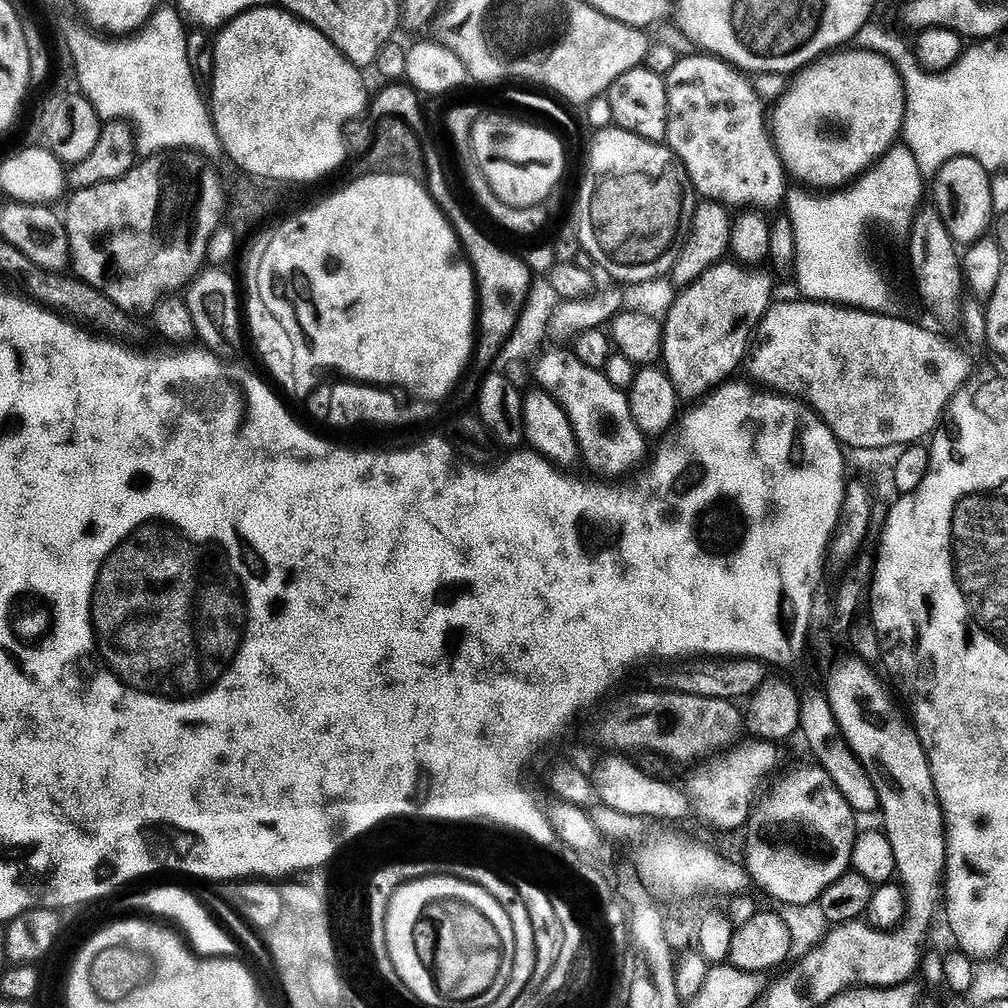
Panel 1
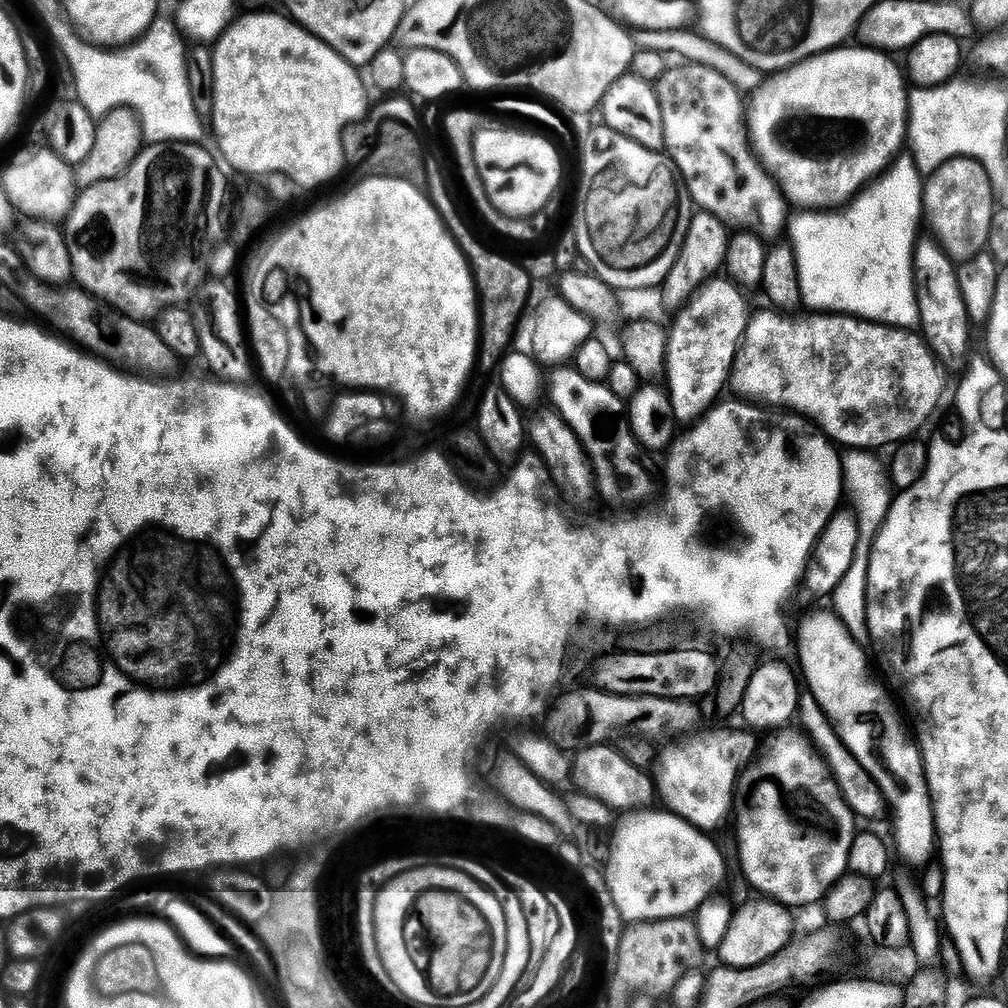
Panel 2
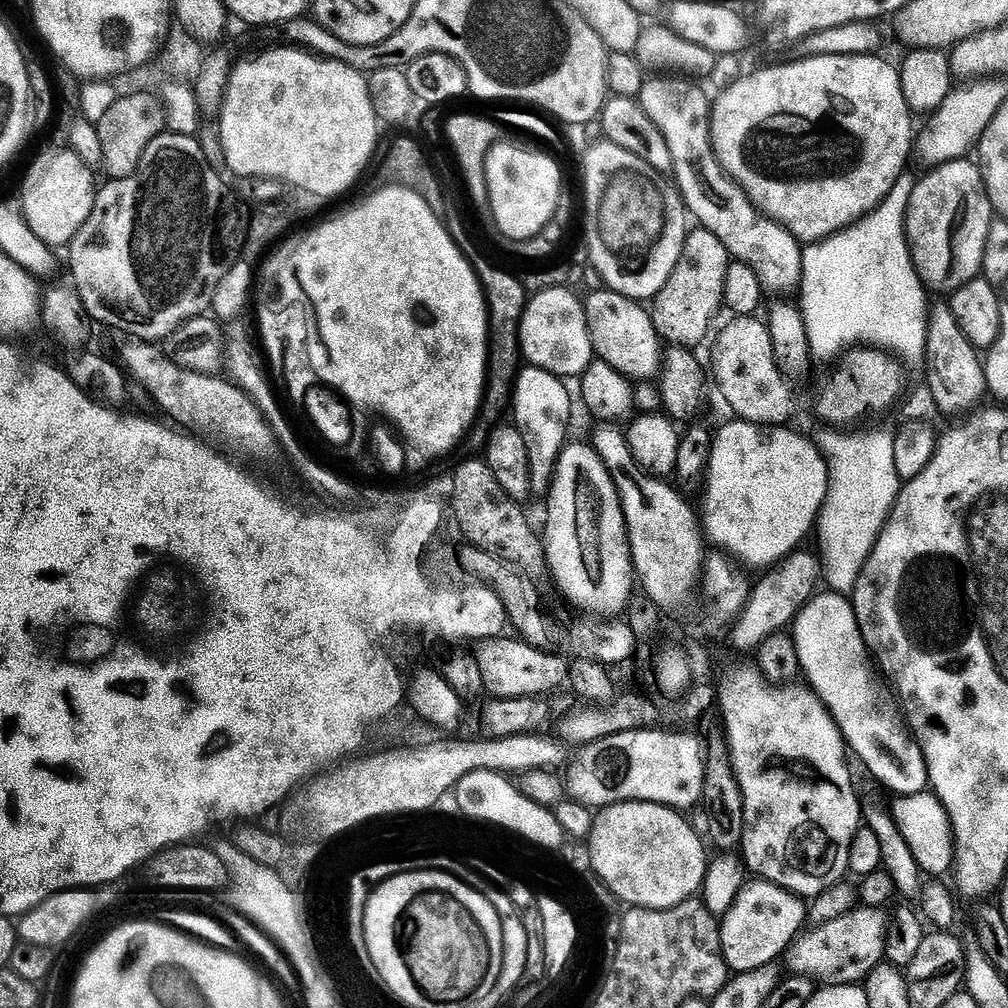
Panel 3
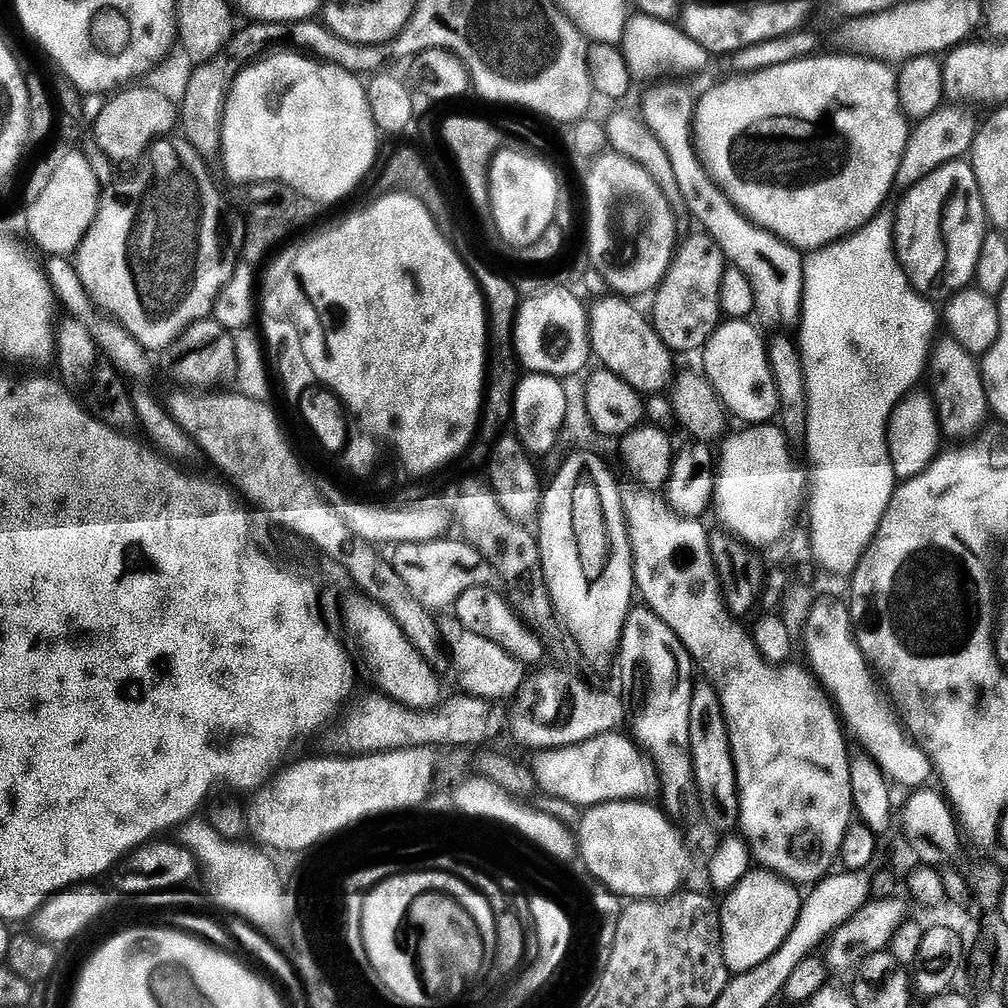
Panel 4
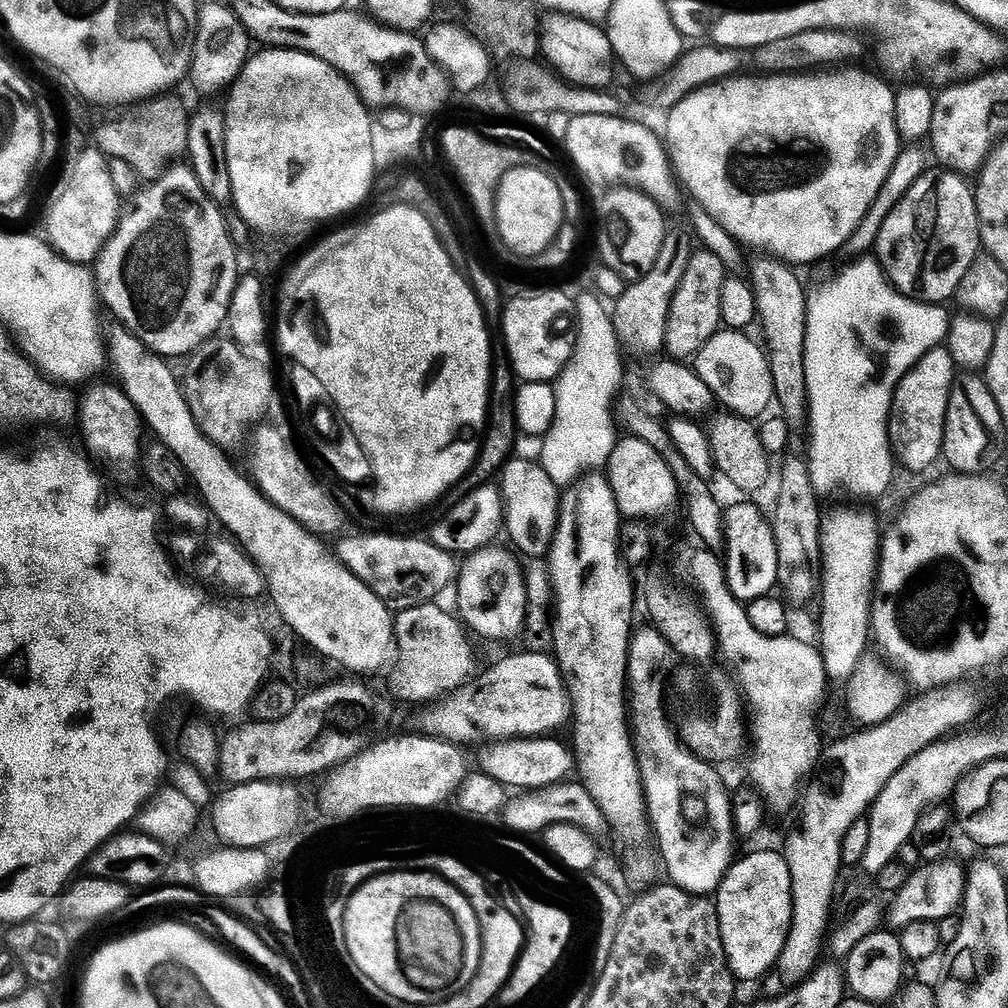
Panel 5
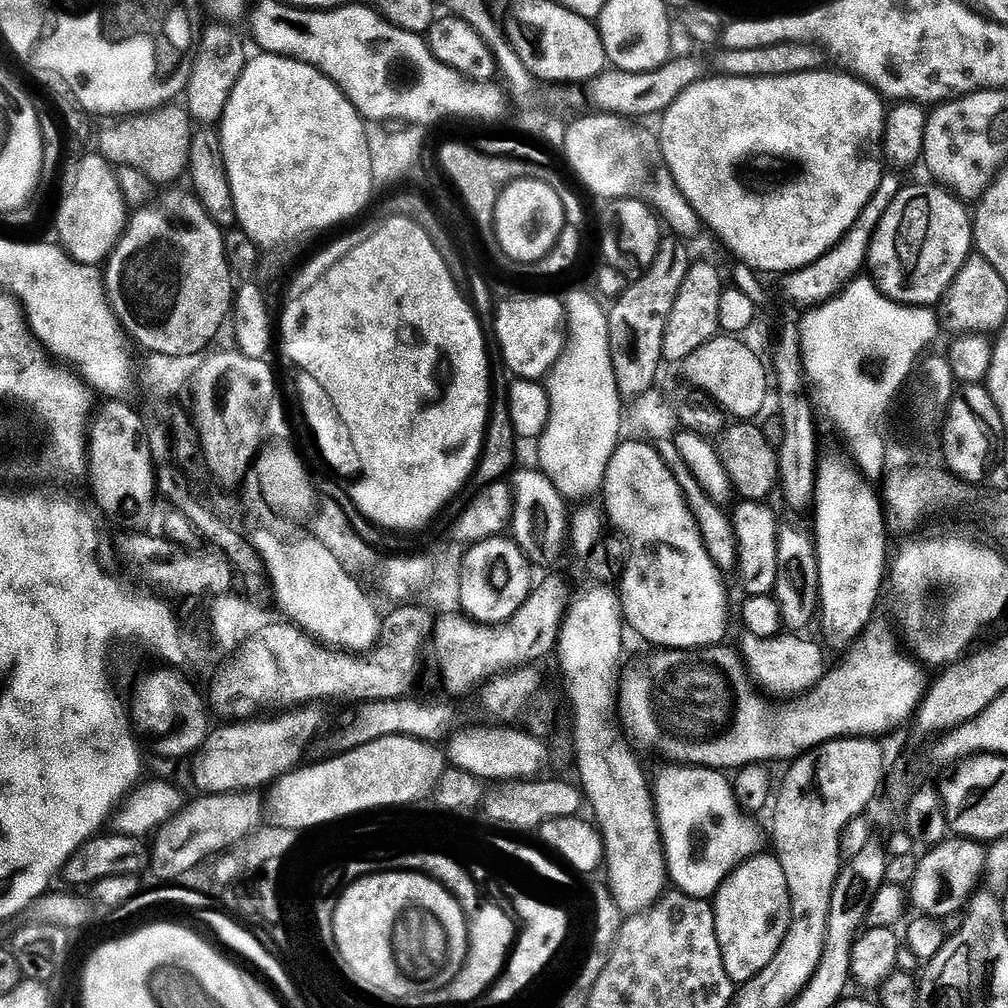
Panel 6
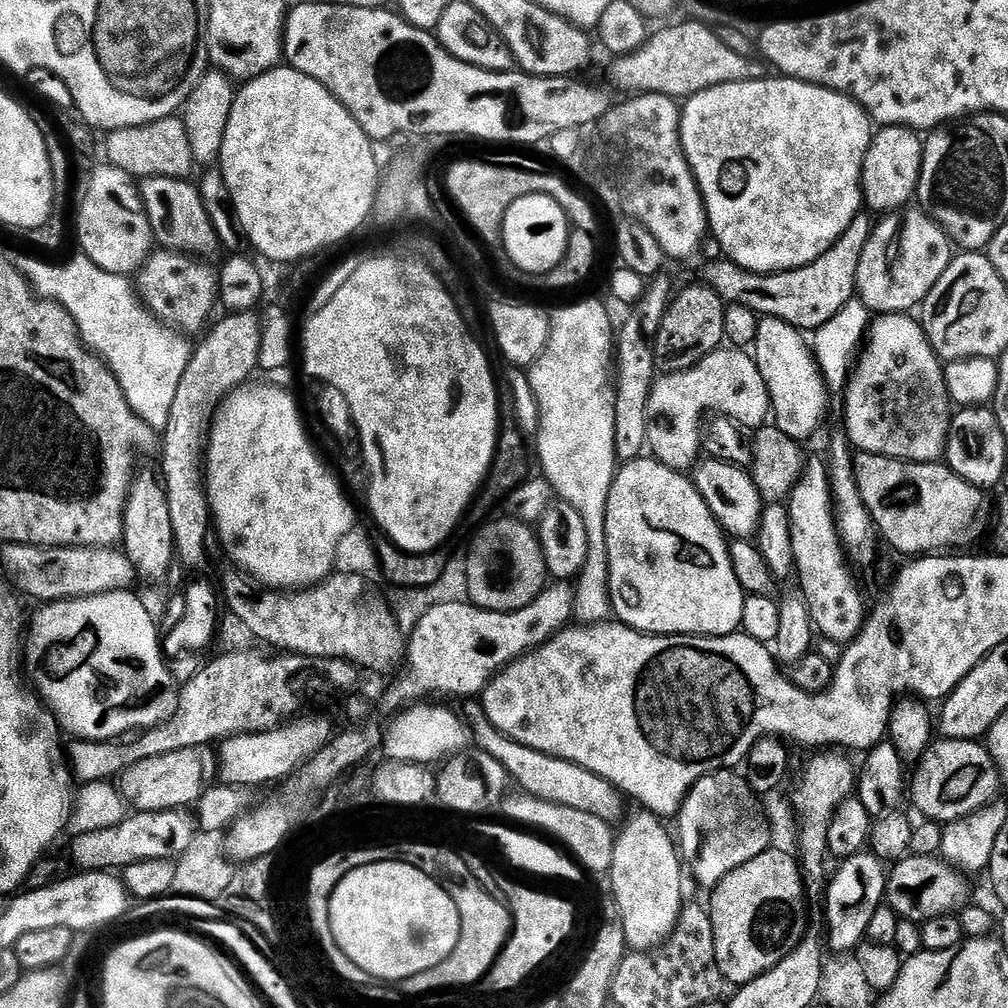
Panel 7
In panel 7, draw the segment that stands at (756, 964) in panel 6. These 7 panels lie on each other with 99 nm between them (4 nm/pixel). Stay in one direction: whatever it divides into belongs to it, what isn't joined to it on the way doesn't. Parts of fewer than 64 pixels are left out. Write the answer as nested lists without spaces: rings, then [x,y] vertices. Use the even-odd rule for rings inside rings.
[[[776,851],[763,852],[758,854],[758,858],[738,866],[738,870],[726,874],[726,878],[722,878],[722,882],[716,885],[711,893],[713,896],[710,911],[714,926],[716,957],[724,979],[729,985],[749,984],[754,978],[758,978],[769,972],[774,966],[778,966],[804,941],[805,935],[809,931],[808,912],[804,909],[806,880],[802,875],[801,865],[793,853],[792,857],[788,852]]]

